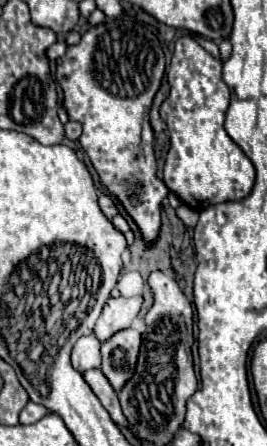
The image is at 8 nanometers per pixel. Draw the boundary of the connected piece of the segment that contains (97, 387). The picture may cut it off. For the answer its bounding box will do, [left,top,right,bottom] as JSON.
[83,370,125,426]

